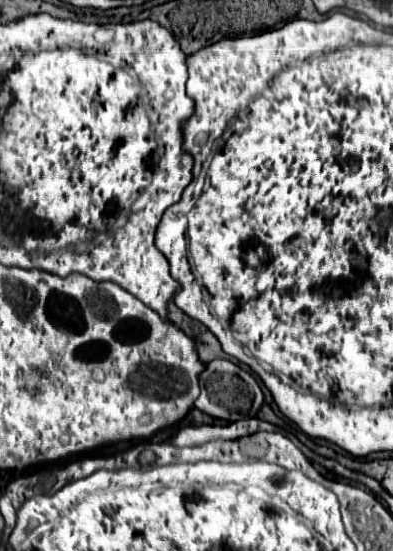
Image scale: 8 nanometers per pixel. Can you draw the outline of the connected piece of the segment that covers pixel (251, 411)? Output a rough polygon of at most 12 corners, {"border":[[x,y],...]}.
{"border":[[213,360],[195,408],[225,422],[255,418],[263,392],[249,372]]}

